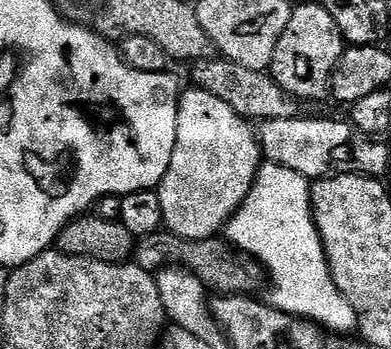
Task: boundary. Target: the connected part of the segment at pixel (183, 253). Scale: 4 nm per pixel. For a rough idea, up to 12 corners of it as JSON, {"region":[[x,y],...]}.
{"region":[[150,233],[136,264],[184,265],[210,290],[248,294],[263,270],[257,258],[216,236],[185,241]]}

